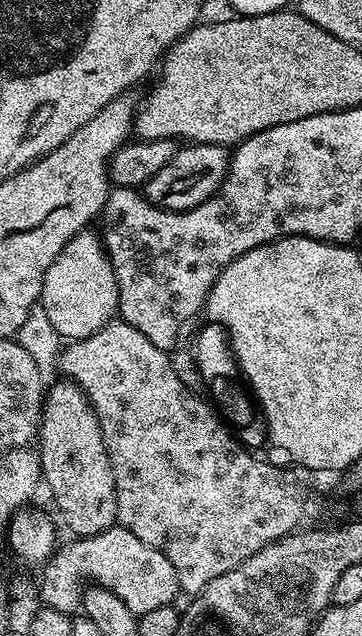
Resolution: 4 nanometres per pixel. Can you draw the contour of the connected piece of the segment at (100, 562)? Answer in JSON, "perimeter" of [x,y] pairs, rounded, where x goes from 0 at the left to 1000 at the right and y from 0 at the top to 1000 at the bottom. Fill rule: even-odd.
{"perimeter":[[[318,824],[273,840],[229,844],[224,851],[193,851],[185,858],[163,857],[113,892],[116,910],[102,910],[99,920],[116,953],[155,956],[155,962],[196,969],[213,967],[243,912],[331,937],[331,943],[343,943],[359,961],[378,967],[478,948],[497,926],[486,893],[464,887],[464,874],[453,874],[453,868],[398,855],[398,849],[362,833]]]}

